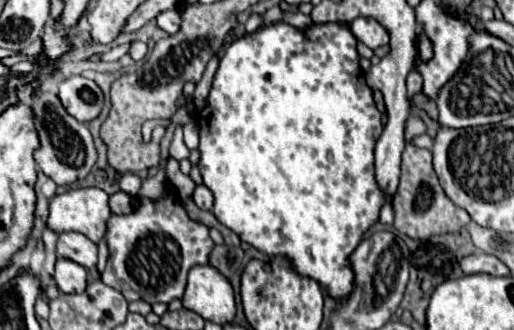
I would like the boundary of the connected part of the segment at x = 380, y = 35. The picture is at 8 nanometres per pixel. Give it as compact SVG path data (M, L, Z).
M359 17L351 23L351 33L363 41L367 47L371 49L377 49L381 45L387 45L389 43L389 35L387 31L371 17Z

